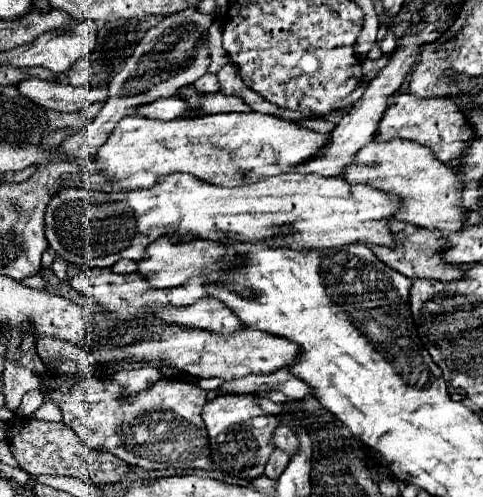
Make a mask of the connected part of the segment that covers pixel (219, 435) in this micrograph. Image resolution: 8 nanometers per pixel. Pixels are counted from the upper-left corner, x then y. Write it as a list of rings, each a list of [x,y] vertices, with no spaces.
[[[217,395],[203,407],[201,417],[209,433],[209,443],[213,451],[211,459],[219,463],[219,469],[223,473],[229,473],[229,477],[245,481],[263,475],[265,463],[273,451],[271,435],[273,429],[279,425],[277,417],[265,415],[257,407],[253,395]]]

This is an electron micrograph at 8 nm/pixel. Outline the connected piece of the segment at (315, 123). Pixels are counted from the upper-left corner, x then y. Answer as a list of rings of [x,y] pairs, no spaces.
[[[315,117],[315,119],[299,119],[295,121],[297,125],[305,127],[305,129],[311,129],[311,131],[319,131],[319,133],[331,133],[335,129],[335,125],[323,117]]]

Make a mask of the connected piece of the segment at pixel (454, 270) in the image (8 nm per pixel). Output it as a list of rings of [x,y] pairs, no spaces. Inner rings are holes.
[[[391,221],[389,227],[393,229],[393,247],[383,247],[383,245],[367,245],[377,259],[381,259],[387,267],[403,273],[409,279],[439,279],[439,281],[453,281],[461,277],[459,267],[451,265],[451,263],[443,263],[443,259],[439,259],[439,249],[447,247],[447,243],[443,243],[441,231],[429,231],[429,229],[419,229],[415,225],[409,223],[399,223],[399,221]]]

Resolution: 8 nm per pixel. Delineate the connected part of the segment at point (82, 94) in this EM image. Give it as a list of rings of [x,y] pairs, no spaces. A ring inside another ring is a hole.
[[[31,77],[19,83],[19,91],[23,91],[23,95],[33,99],[41,107],[61,113],[73,113],[73,111],[81,111],[91,103],[103,103],[109,95],[109,85],[95,83],[93,87],[73,87],[73,85]]]

